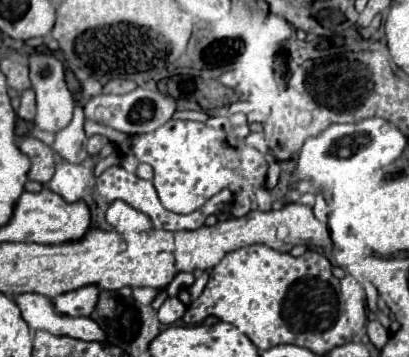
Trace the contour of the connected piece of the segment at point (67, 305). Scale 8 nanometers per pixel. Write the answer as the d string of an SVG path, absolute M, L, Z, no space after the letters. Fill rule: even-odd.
M89 284L79 290L65 292L53 300L53 306L59 314L69 316L91 316L99 302L99 286Z

